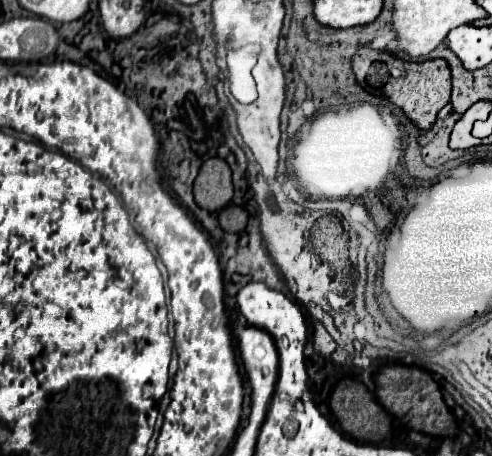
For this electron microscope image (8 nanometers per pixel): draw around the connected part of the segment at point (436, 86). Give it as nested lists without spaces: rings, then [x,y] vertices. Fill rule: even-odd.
[[[388,54],[388,58],[384,58],[384,62],[390,64],[390,72],[392,72],[390,80],[384,84],[384,94],[390,100],[396,98],[394,104],[398,104],[418,128],[428,130],[436,122],[438,112],[450,100],[450,92],[452,92],[450,66],[442,58],[424,60],[424,62],[406,62],[406,60],[394,58],[390,54]],[[410,68],[412,68],[412,72],[410,72]],[[416,102],[422,102],[422,104],[416,104]]]

